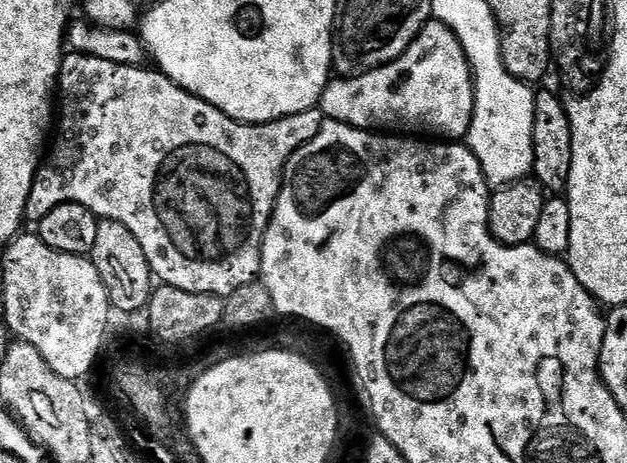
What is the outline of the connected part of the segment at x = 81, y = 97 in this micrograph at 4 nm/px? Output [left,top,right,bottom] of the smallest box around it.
[26,53,324,300]

